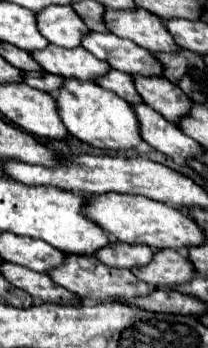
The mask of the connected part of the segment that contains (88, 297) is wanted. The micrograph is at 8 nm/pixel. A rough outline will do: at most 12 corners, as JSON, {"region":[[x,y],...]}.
{"region":[[70,255],[48,273],[82,303],[148,295],[128,269]]}

